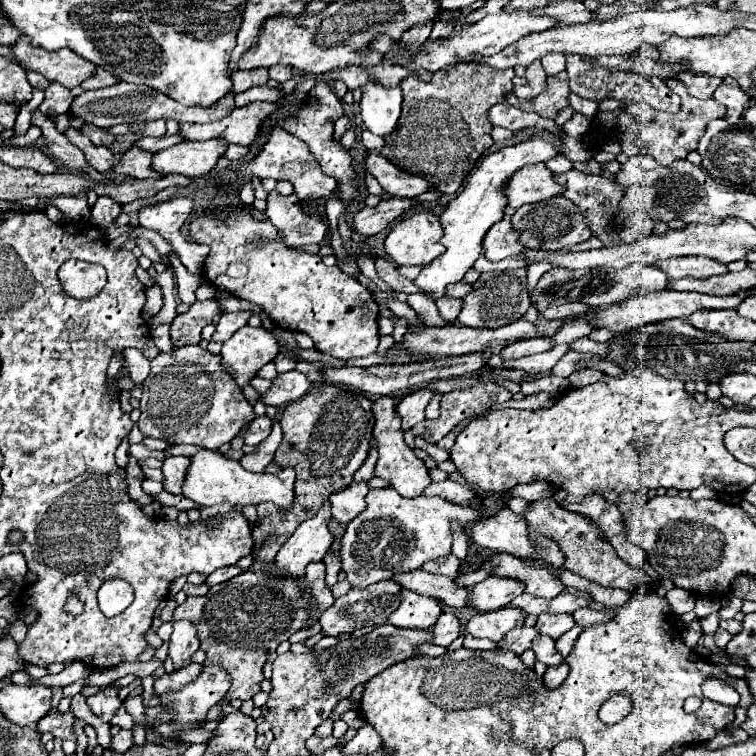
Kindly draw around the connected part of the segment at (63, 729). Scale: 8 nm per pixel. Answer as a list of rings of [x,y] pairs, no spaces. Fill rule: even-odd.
[[[51,712],[49,716],[43,716],[43,718],[37,722],[37,732],[39,732],[39,734],[51,732],[55,738],[75,740],[75,732],[73,732],[71,726],[73,726],[73,714],[71,714],[71,712],[65,712],[65,714]]]

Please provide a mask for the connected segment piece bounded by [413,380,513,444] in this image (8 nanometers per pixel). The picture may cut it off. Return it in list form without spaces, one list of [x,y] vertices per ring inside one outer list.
[[[493,380],[479,382],[469,390],[453,390],[443,394],[441,398],[441,416],[435,422],[421,422],[413,426],[413,436],[423,436],[425,430],[431,432],[431,444],[437,444],[449,430],[459,424],[461,420],[481,414],[489,410],[493,404],[511,400],[513,394],[507,392],[503,386],[497,386]]]

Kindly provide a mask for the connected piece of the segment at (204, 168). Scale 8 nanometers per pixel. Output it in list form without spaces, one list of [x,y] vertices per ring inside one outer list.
[[[183,140],[171,148],[153,154],[153,170],[161,176],[183,174],[187,178],[201,178],[213,170],[227,148],[225,140],[191,142]]]

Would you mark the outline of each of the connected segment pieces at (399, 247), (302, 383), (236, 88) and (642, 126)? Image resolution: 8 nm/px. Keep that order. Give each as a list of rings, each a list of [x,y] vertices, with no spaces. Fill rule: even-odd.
[[[417,210],[391,228],[385,238],[385,252],[399,266],[425,266],[445,252],[439,242],[441,236],[439,218],[427,210]]]
[[[291,370],[285,374],[277,374],[271,390],[267,394],[261,394],[261,400],[265,404],[271,404],[271,406],[289,404],[289,402],[303,398],[311,386],[313,386],[313,382],[305,374]]]
[[[259,68],[259,70],[253,70],[253,72],[251,72],[251,70],[237,70],[237,72],[233,72],[233,74],[231,74],[231,82],[233,82],[231,94],[245,92],[245,90],[249,90],[249,88],[253,88],[253,86],[261,86],[261,84],[267,84],[267,82],[269,82],[267,70],[265,70],[265,68]],[[253,72],[259,72],[259,74],[263,72],[265,78],[253,82]]]
[[[679,88],[677,94],[681,96],[681,110],[677,114],[653,110],[645,102],[627,106],[627,112],[631,112],[639,120],[639,130],[635,130],[635,128],[631,130],[635,134],[635,144],[639,148],[645,148],[645,152],[651,154],[661,166],[671,166],[673,160],[685,158],[691,150],[695,150],[699,138],[705,132],[707,122],[713,118],[723,118],[723,114],[725,114],[725,108],[721,104],[717,104],[713,98],[709,98],[709,100],[693,98],[691,94],[685,92],[685,88]]]

